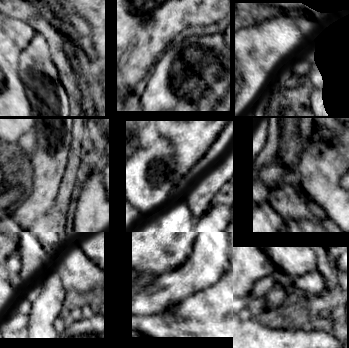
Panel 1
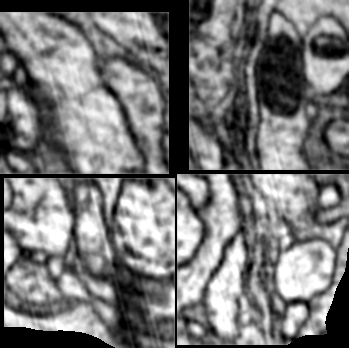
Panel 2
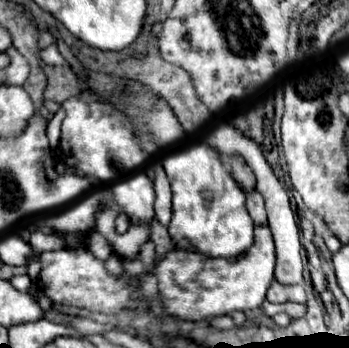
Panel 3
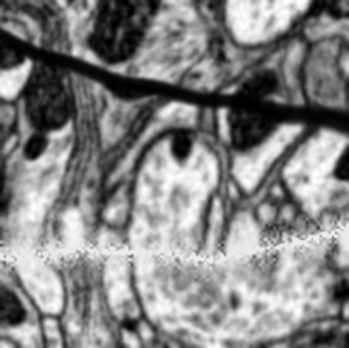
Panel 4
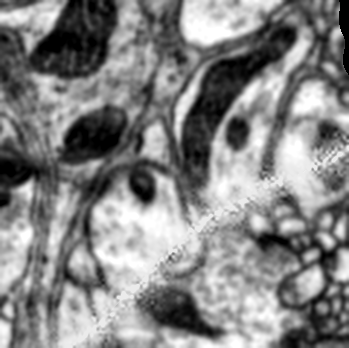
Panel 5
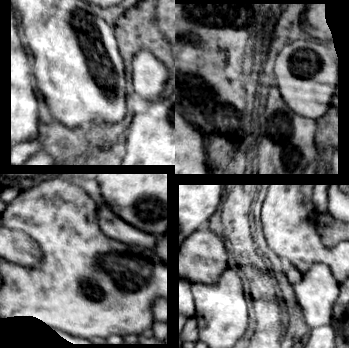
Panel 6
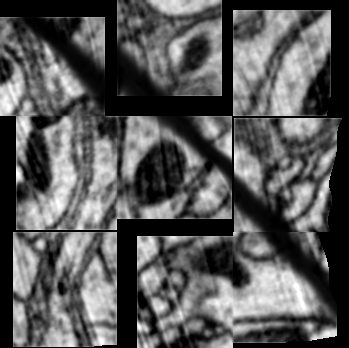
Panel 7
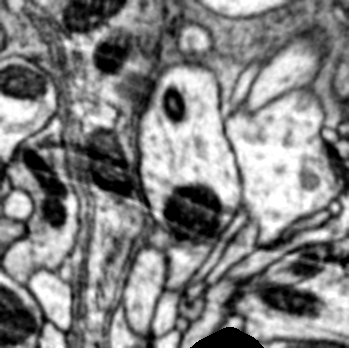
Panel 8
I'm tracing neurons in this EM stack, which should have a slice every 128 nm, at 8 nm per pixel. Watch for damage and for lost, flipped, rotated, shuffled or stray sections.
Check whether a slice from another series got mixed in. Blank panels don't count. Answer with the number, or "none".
none

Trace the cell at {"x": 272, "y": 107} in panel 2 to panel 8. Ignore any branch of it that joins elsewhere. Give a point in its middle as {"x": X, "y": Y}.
{"x": 38, "y": 170}

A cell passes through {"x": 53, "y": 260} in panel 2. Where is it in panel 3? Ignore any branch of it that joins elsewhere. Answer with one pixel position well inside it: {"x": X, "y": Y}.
{"x": 96, "y": 244}

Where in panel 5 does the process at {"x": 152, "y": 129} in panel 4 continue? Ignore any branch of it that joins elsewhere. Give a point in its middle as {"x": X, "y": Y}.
{"x": 156, "y": 145}

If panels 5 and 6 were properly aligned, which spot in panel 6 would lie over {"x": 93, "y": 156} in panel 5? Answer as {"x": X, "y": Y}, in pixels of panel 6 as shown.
{"x": 200, "y": 117}

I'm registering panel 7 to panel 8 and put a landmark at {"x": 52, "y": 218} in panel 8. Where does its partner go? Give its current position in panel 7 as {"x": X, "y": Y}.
{"x": 39, "y": 196}

